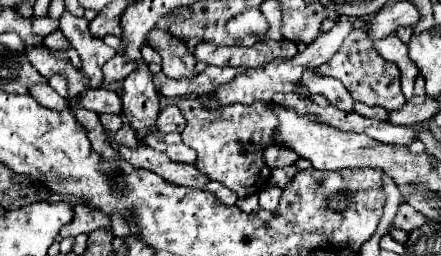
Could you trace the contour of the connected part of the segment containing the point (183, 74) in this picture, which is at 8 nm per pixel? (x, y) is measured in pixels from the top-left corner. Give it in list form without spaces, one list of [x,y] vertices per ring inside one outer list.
[[[150,30],[148,34],[148,46],[152,46],[162,56],[162,72],[168,78],[190,78],[194,76],[196,60],[188,46],[180,40],[176,40],[170,32],[162,30]]]

